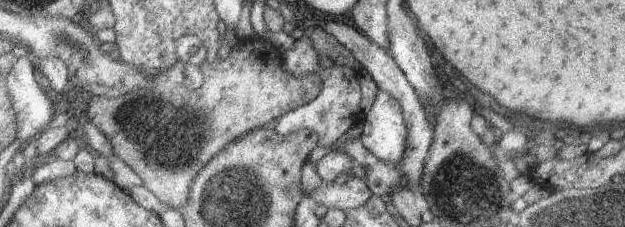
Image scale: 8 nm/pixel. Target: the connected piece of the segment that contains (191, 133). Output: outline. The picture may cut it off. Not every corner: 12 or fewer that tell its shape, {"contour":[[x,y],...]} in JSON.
{"contour":[[269,37],[91,97],[89,121],[163,203],[245,135],[313,103]]}

